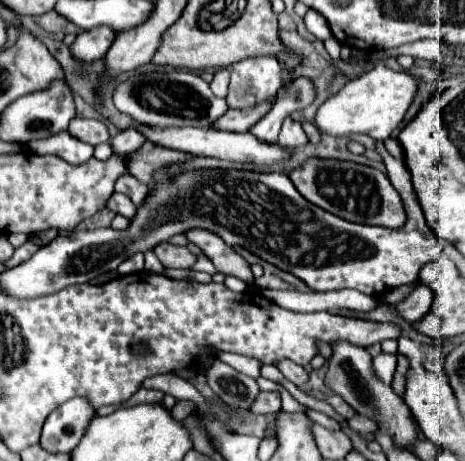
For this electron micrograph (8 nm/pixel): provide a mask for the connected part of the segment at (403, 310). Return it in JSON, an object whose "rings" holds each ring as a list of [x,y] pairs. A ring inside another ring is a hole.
{"rings":[[[415,285],[411,289],[409,295],[405,295],[403,301],[395,303],[395,311],[401,319],[409,321],[409,323],[415,323],[419,321],[431,307],[431,301],[433,299],[433,291],[427,287],[427,285]]]}

